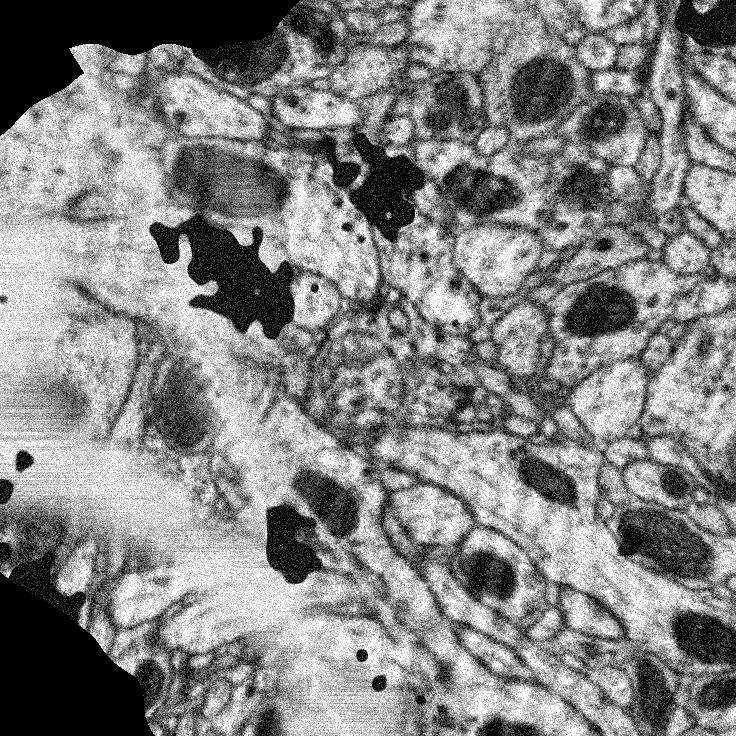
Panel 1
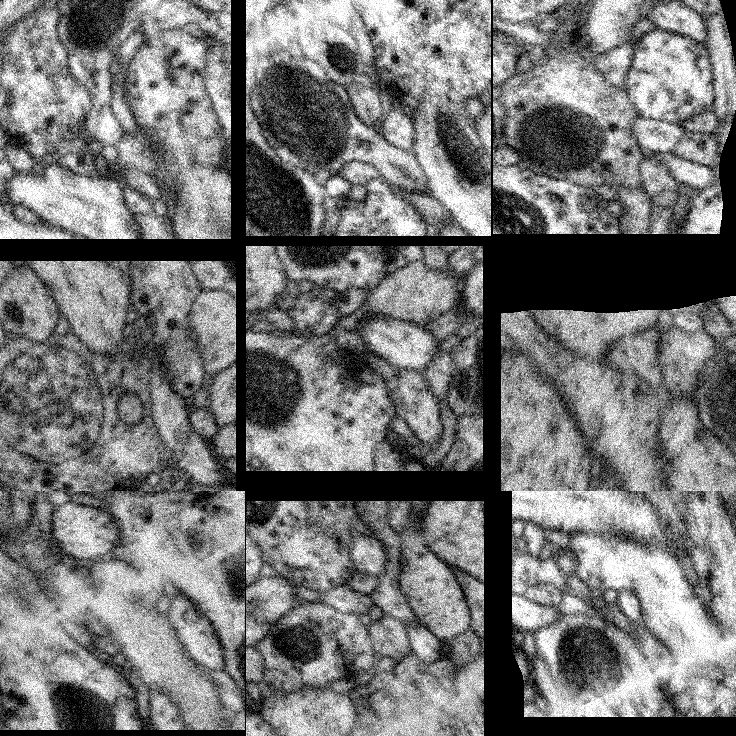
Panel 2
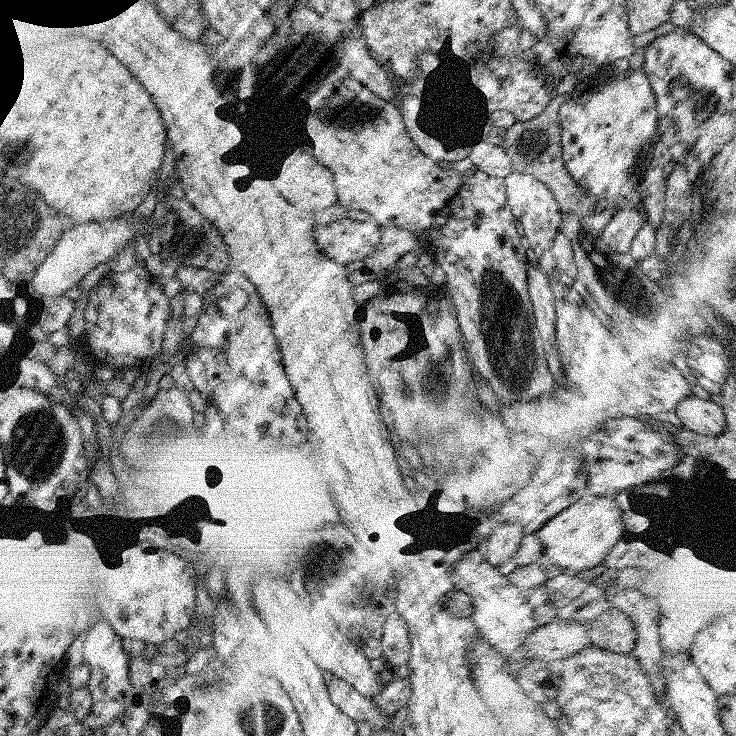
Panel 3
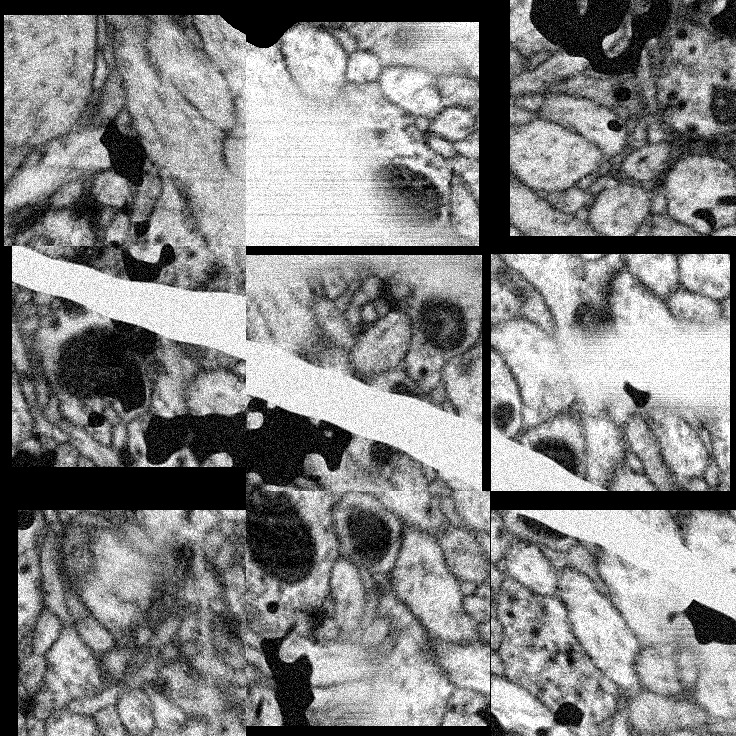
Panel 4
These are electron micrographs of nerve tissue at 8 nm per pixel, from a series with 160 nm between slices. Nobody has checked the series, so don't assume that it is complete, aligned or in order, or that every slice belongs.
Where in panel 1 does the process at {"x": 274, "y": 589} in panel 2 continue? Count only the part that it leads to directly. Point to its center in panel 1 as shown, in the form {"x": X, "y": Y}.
{"x": 517, "y": 335}

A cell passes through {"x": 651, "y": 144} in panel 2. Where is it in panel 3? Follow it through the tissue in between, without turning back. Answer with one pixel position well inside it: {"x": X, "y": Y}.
{"x": 654, "y": 190}

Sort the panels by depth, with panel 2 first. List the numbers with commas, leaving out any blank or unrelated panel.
2, 1, 3, 4

